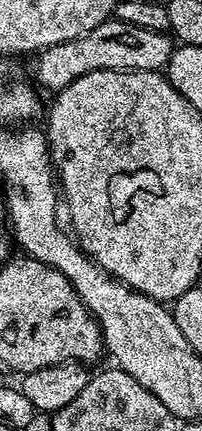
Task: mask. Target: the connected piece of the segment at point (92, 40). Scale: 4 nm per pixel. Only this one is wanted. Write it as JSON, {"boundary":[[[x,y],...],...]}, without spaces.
{"boundary":[[[111,17],[85,36],[39,50],[33,78],[43,92],[57,93],[72,85],[74,79],[93,71],[162,71],[168,65],[175,46],[175,40],[167,32],[140,29]]]}

